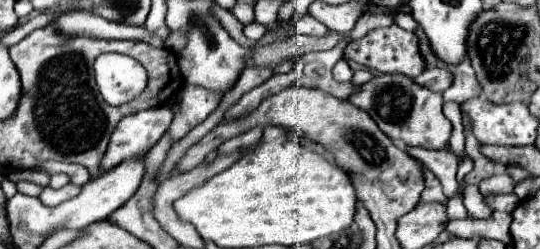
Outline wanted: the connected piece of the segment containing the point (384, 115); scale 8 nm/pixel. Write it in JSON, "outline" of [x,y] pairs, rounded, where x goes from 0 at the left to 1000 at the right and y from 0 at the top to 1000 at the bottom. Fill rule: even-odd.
{"outline":[[[706,293],[672,333],[646,398],[657,430],[680,446],[709,534],[743,558],[750,582],[783,598],[820,598],[835,550],[835,494],[820,462],[820,382],[772,341],[746,293]]]}

